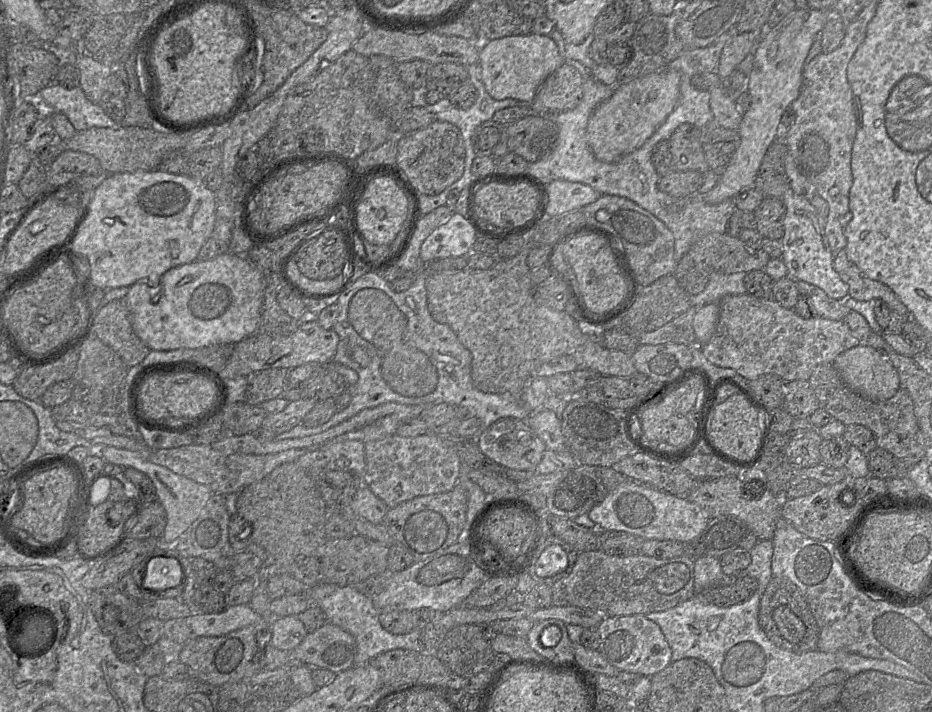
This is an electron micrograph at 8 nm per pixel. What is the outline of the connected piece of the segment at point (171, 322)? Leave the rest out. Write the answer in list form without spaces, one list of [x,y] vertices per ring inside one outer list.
[[[221,252],[207,261],[194,261],[166,271],[156,283],[138,281],[129,287],[125,303],[135,334],[150,350],[169,351],[207,345],[234,345],[260,330],[265,275],[245,255]]]

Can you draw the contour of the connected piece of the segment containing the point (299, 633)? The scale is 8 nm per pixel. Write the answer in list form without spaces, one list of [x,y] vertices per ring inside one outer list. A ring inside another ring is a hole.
[[[298,616],[272,618],[269,626],[269,645],[291,652],[302,643],[307,634]]]

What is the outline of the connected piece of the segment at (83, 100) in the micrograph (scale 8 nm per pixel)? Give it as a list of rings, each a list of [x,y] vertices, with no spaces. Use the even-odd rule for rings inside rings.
[[[53,81],[38,92],[38,101],[45,111],[65,115],[76,132],[92,127],[119,127],[104,113],[99,103],[87,99],[80,86],[65,88]]]

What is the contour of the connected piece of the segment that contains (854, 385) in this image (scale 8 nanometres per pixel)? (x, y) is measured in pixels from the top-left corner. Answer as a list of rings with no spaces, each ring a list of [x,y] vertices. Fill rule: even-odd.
[[[871,346],[852,347],[839,354],[833,364],[851,390],[872,401],[888,400],[900,389],[897,369]]]

